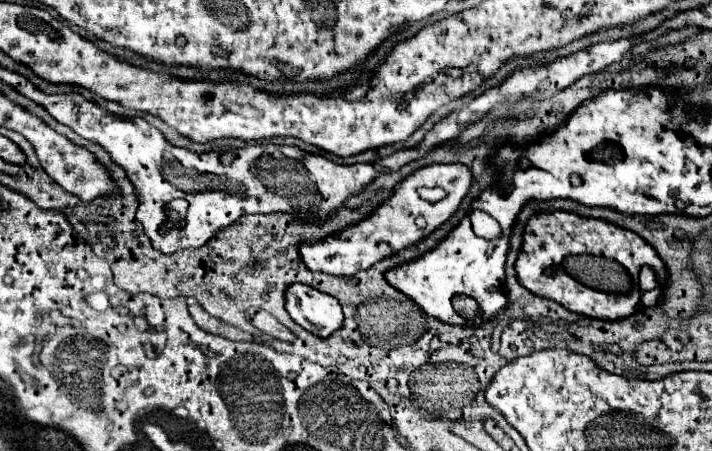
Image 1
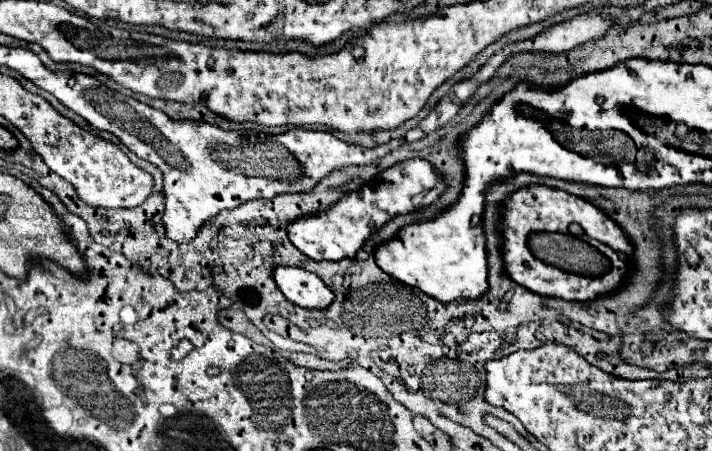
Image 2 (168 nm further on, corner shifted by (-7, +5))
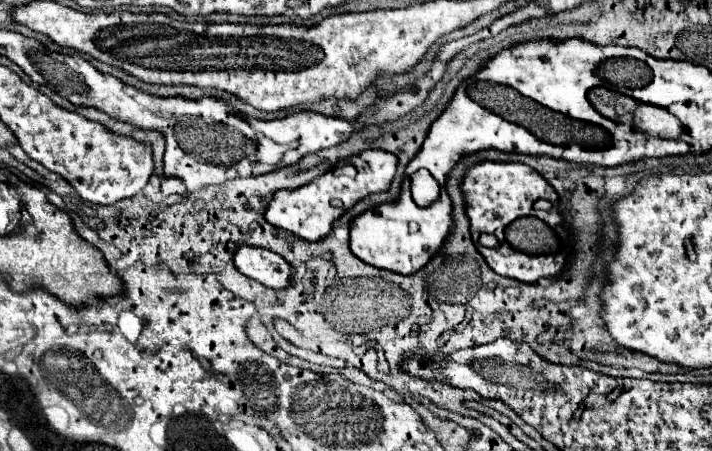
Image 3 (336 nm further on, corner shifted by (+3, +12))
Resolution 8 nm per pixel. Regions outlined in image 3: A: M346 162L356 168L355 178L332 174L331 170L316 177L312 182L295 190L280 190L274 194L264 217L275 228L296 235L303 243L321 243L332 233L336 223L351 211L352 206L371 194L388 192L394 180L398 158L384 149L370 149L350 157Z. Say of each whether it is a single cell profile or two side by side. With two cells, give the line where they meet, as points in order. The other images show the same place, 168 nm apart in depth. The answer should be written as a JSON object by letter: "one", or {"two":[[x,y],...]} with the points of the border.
{"A":"one"}

